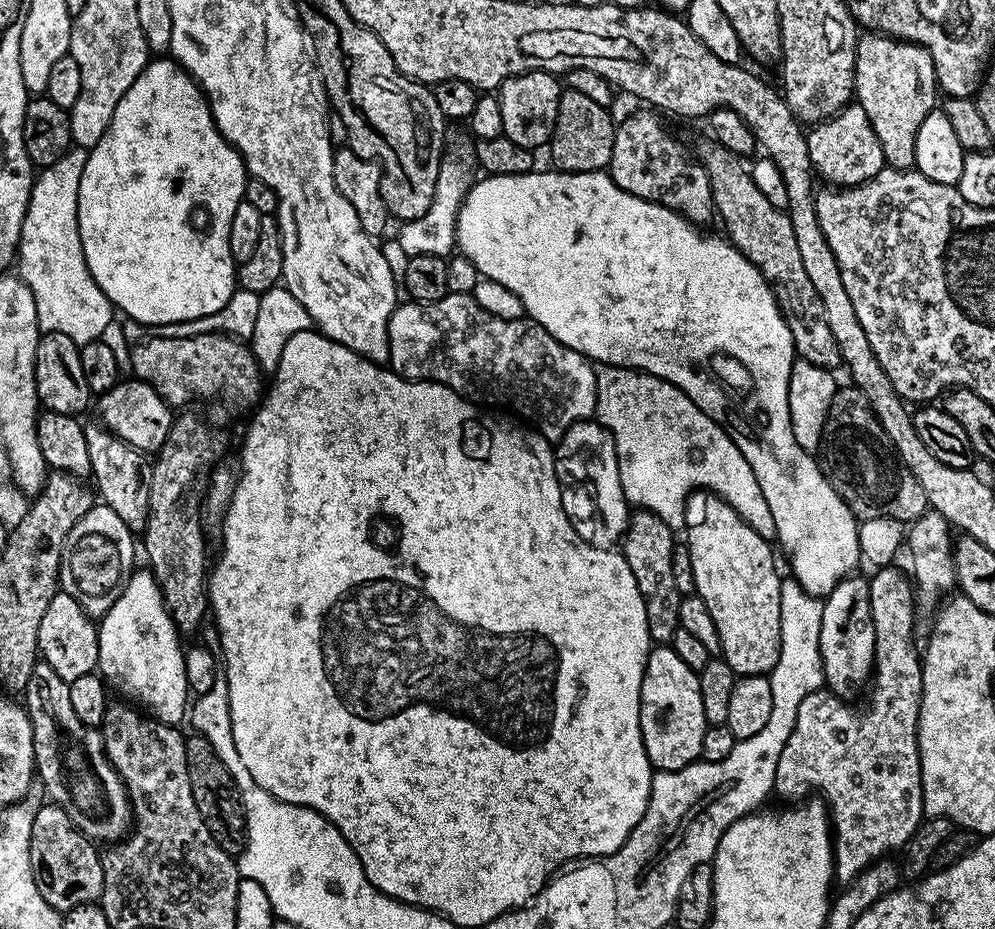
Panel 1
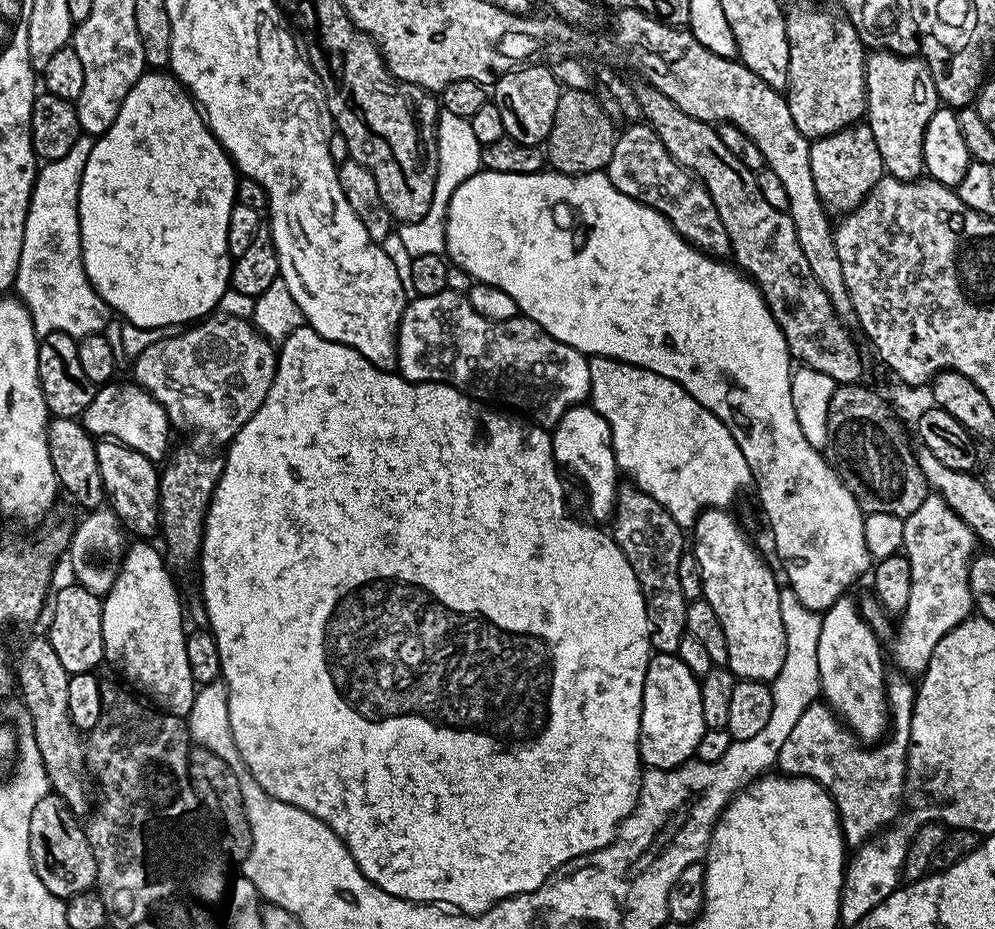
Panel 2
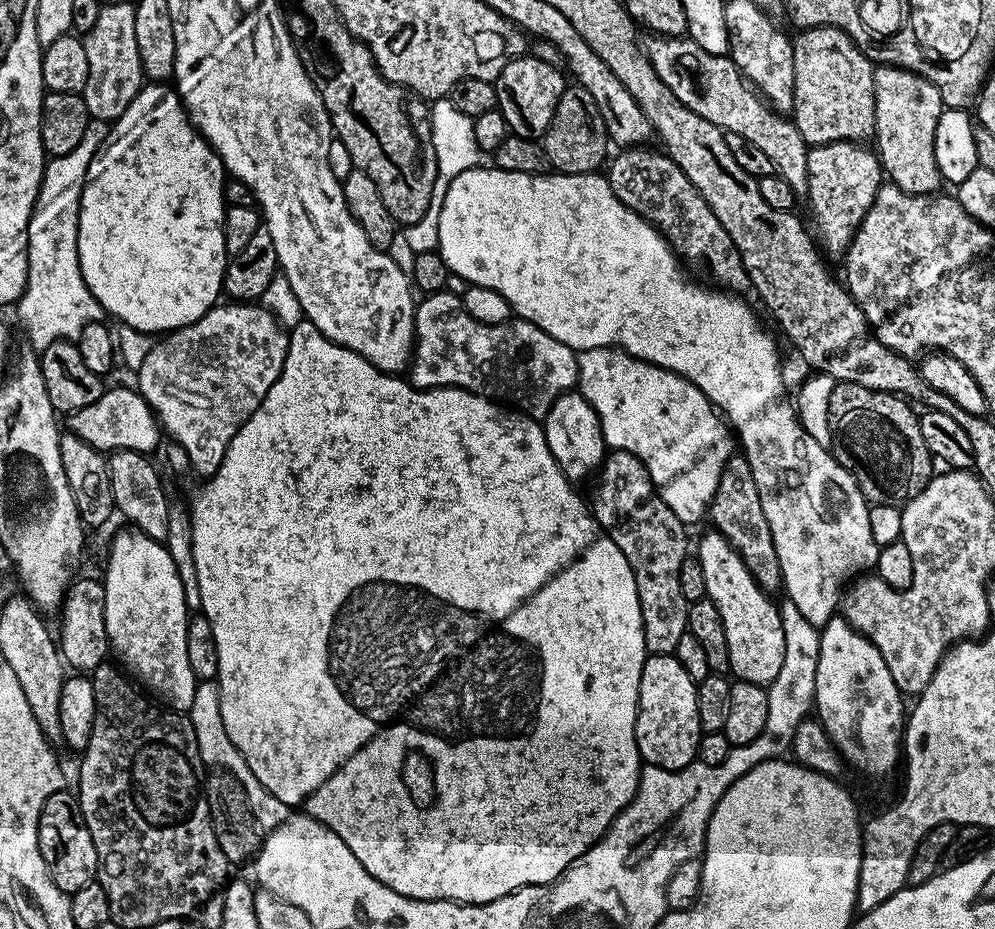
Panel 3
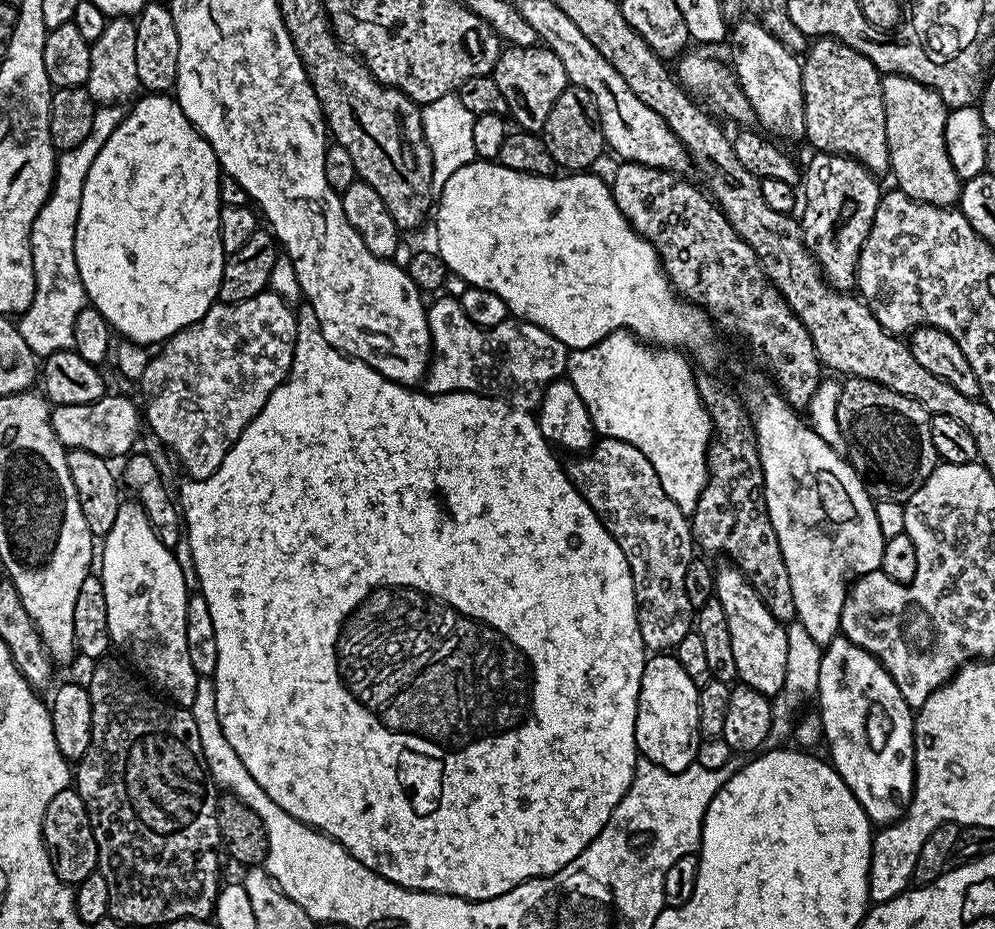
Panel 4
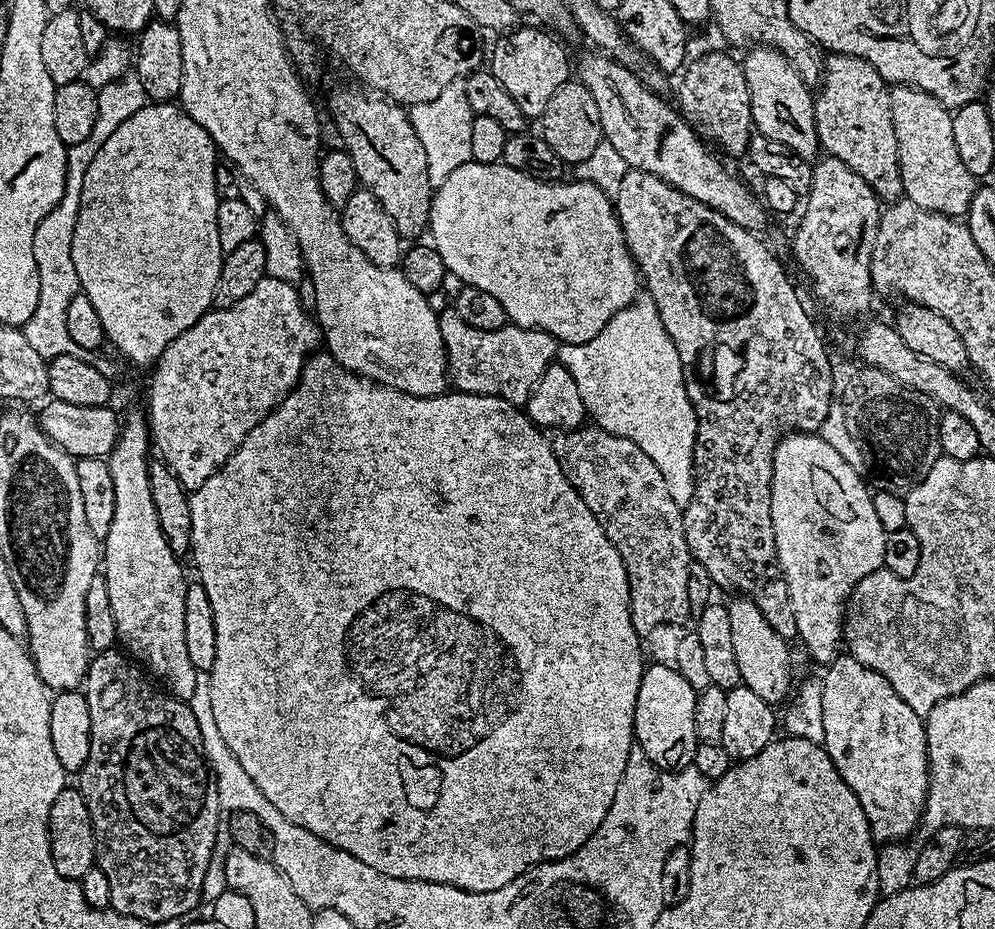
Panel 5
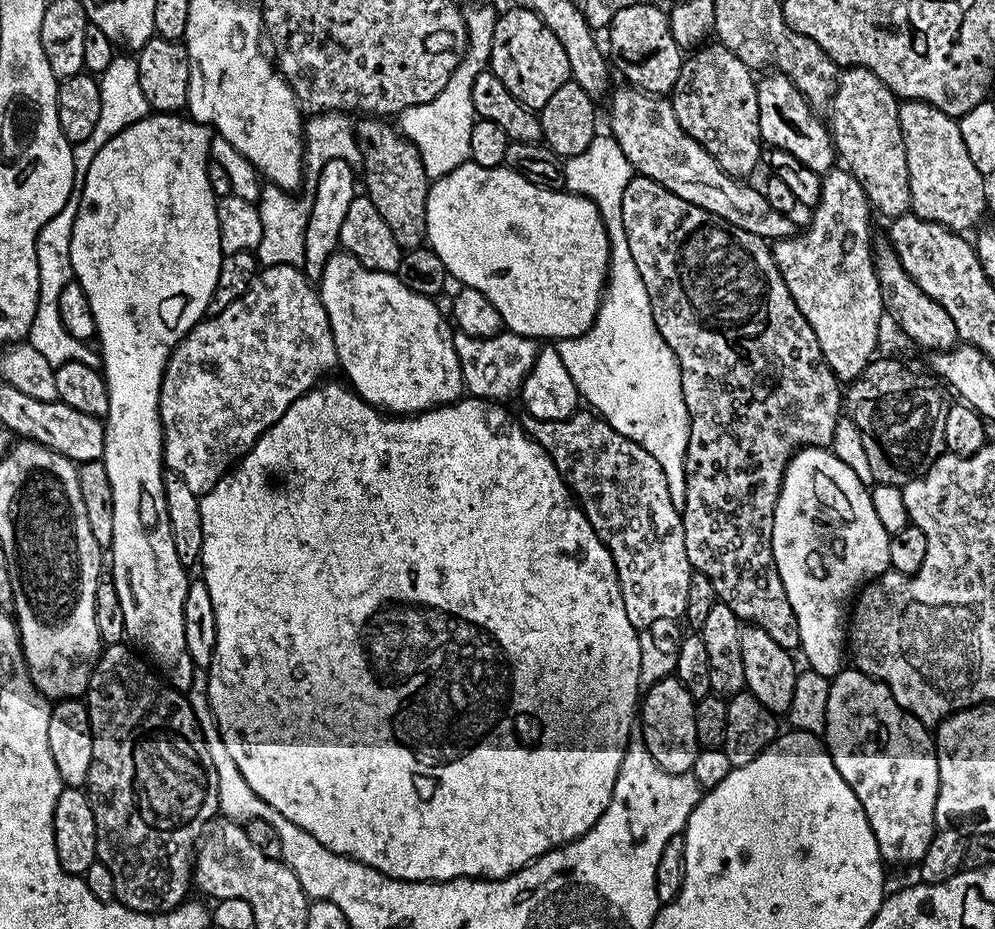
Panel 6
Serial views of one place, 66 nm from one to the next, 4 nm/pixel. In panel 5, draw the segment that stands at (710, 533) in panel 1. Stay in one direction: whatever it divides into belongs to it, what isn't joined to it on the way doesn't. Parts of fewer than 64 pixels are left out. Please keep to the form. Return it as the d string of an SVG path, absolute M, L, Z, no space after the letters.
M743 598L729 600L732 601L727 601L726 607L730 614L730 634L734 641L734 655L741 681L767 704L783 705L794 688L792 660L788 657L789 641L782 639L774 630L774 626L770 626L770 622L762 618L762 610L758 610L754 602Z

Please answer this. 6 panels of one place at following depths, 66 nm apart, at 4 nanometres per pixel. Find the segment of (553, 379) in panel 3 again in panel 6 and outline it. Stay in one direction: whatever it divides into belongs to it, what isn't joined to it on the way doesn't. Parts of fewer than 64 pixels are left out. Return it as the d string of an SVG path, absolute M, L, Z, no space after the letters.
M502 330L497 336L474 338L470 334L457 331L452 341L469 397L497 402L508 402L511 396L519 397L520 387L524 384L526 374L530 374L530 366L534 366L538 351L537 341L533 337Z

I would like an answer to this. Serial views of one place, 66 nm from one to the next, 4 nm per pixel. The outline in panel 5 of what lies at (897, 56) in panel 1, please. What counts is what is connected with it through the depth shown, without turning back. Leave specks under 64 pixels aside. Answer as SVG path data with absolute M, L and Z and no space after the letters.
M896 86L891 93L894 138L898 138L904 196L939 216L963 217L974 198L978 180L966 166L962 166L962 158L958 158L958 146L954 146L953 113L938 98L920 88Z

